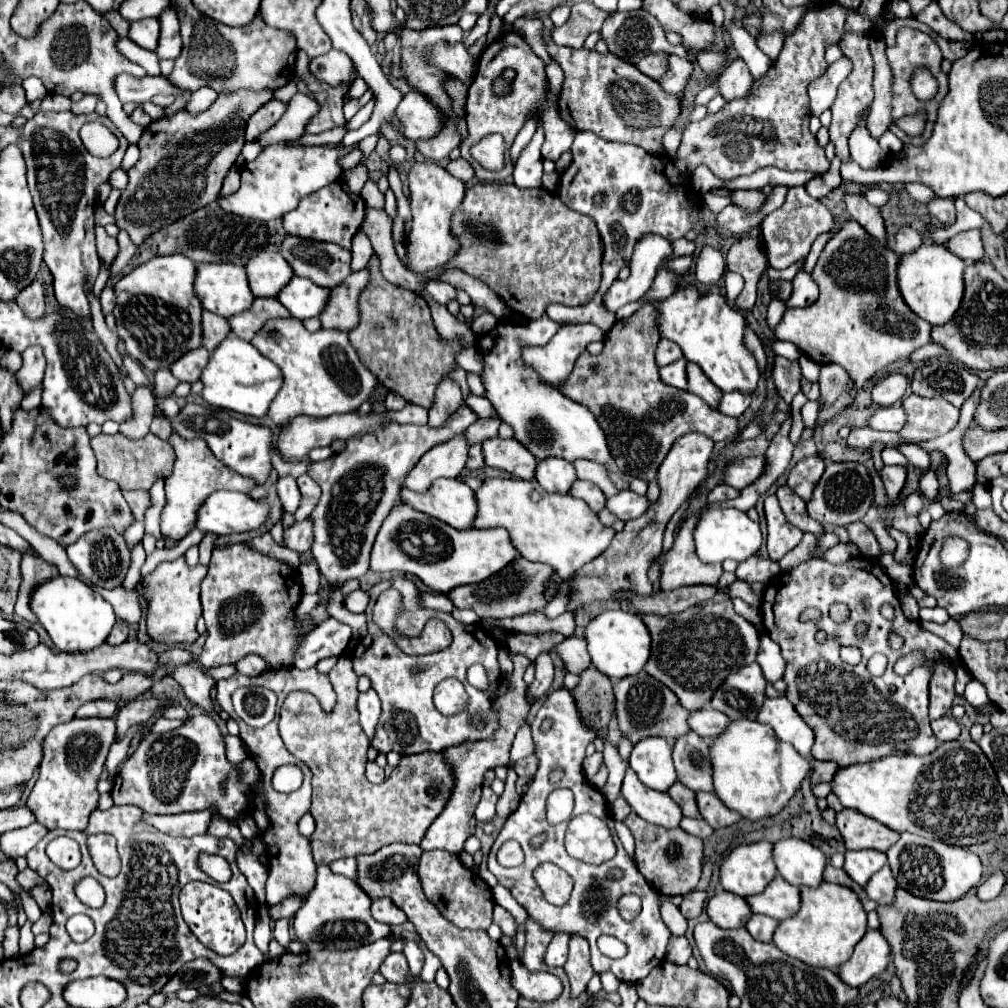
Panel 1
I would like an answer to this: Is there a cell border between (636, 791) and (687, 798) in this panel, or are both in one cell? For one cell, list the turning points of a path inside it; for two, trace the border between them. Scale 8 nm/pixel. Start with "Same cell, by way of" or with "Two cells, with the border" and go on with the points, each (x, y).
Two cells, with the border (668, 793), (676, 801), (676, 804), (680, 806), (680, 808), (682, 809), (682, 814), (685, 817)

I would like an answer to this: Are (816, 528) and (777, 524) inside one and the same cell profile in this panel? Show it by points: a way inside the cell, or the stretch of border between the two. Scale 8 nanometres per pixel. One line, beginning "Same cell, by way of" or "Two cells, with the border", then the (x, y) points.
Two cells, with the border (775, 495), (778, 497), (780, 508), (788, 522), (796, 526), (803, 533)

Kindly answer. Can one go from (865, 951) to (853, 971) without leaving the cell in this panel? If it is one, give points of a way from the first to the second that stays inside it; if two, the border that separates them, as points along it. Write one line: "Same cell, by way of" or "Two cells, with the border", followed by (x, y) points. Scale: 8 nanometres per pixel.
Same cell, by way of (862, 961)

